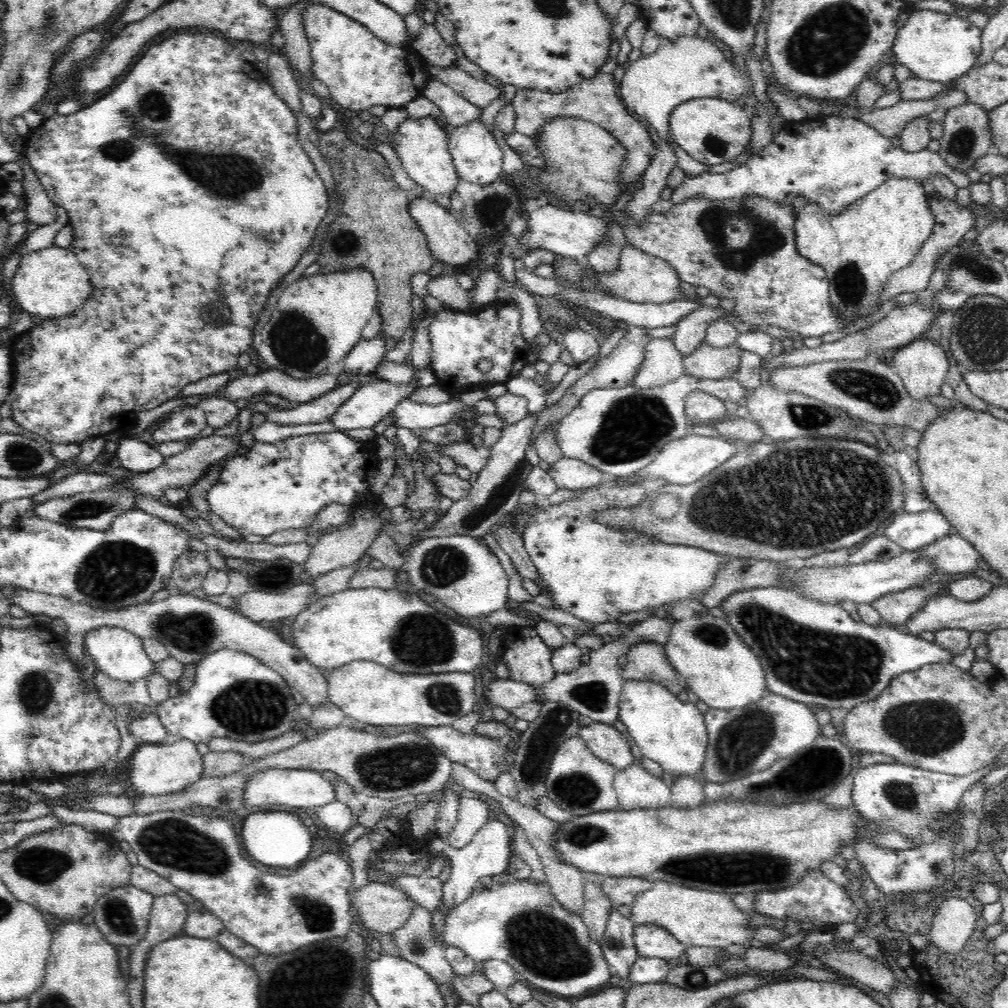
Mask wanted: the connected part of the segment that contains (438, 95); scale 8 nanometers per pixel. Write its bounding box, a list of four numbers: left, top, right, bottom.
[421,80,482,127]

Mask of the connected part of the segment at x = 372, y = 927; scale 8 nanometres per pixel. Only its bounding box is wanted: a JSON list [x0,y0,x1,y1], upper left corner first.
[350,884,415,934]

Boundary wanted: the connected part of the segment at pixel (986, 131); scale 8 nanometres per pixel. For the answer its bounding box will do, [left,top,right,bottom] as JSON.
[939,101,992,172]

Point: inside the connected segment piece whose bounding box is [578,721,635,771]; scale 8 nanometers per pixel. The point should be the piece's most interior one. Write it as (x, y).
(605, 741)

